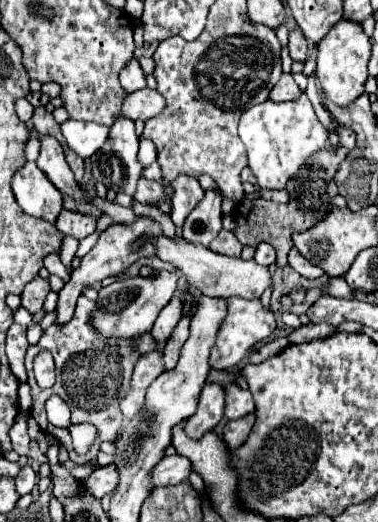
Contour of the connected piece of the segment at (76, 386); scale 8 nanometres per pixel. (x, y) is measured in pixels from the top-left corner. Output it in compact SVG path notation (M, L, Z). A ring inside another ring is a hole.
M75 318L75 320L71 320L71 324L67 324L63 328L55 326L55 332L57 332L55 336L59 340L39 340L39 344L35 348L31 348L31 356L25 358L25 368L27 368L27 374L29 374L27 384L31 386L31 396L33 396L31 416L37 420L37 424L41 426L43 432L51 434L55 440L59 440L59 444L63 444L69 450L71 462L87 464L87 462L97 458L99 450L95 446L91 446L87 454L77 454L73 450L69 428L57 428L53 424L49 424L47 414L45 414L45 400L51 394L61 396L71 408L71 424L89 422L97 428L97 438L95 438L97 444L103 442L103 440L115 442L115 436L119 436L119 428L121 428L121 422L123 422L123 414L119 412L119 396L123 396L123 392L127 392L127 384L131 380L133 366L135 366L135 362L139 360L141 354L133 348L135 346L133 340L115 340L115 338L107 340L107 338L99 336L97 332L93 332L89 328L89 324L79 324L79 322L81 320ZM59 342L73 342L73 352L81 352L83 356L57 356L57 344ZM41 350L49 350L53 360L55 360L57 382L47 390L41 390L35 382L35 376L33 376L33 360ZM33 408L35 408L35 414L33 414Z

